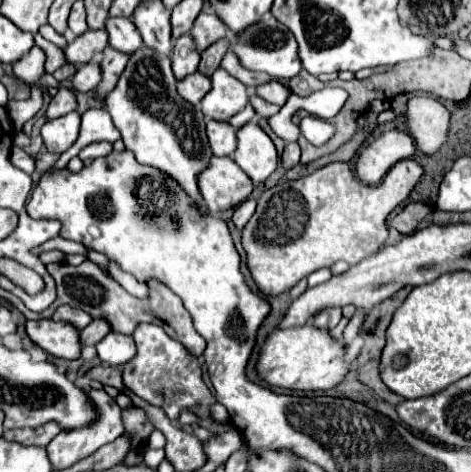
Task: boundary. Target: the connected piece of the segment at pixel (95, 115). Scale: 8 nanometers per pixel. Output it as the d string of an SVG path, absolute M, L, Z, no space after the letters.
M89 109L81 115L81 133L79 133L77 141L73 143L73 147L69 147L65 153L59 155L53 169L65 167L69 163L69 159L79 155L79 151L83 147L87 147L89 143L95 143L95 141L109 141L109 143L119 141L119 133L113 127L111 117L105 109Z

